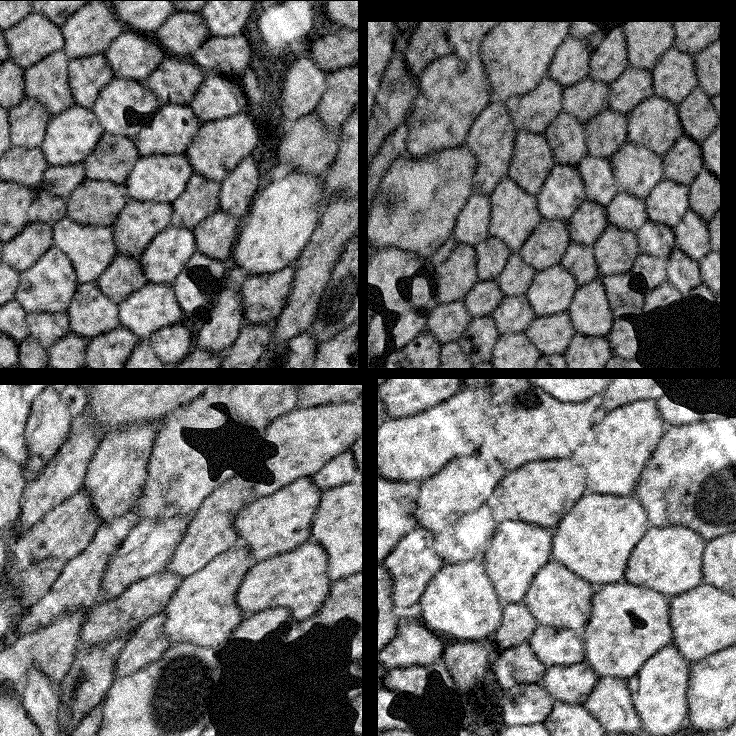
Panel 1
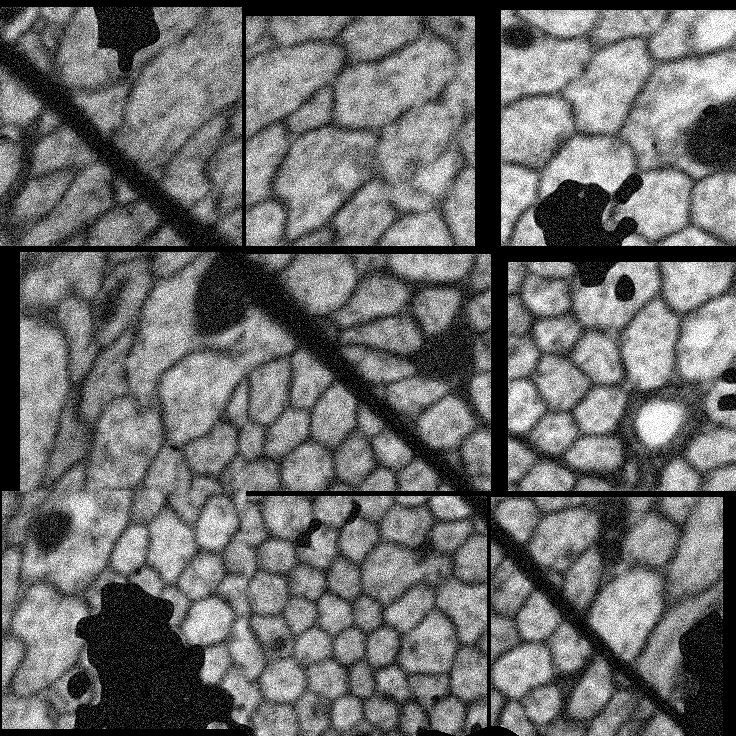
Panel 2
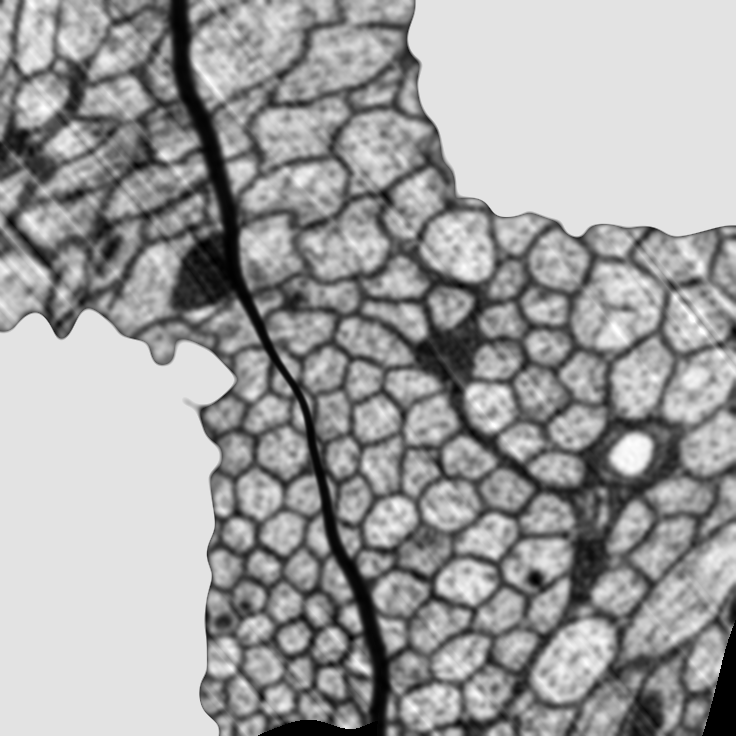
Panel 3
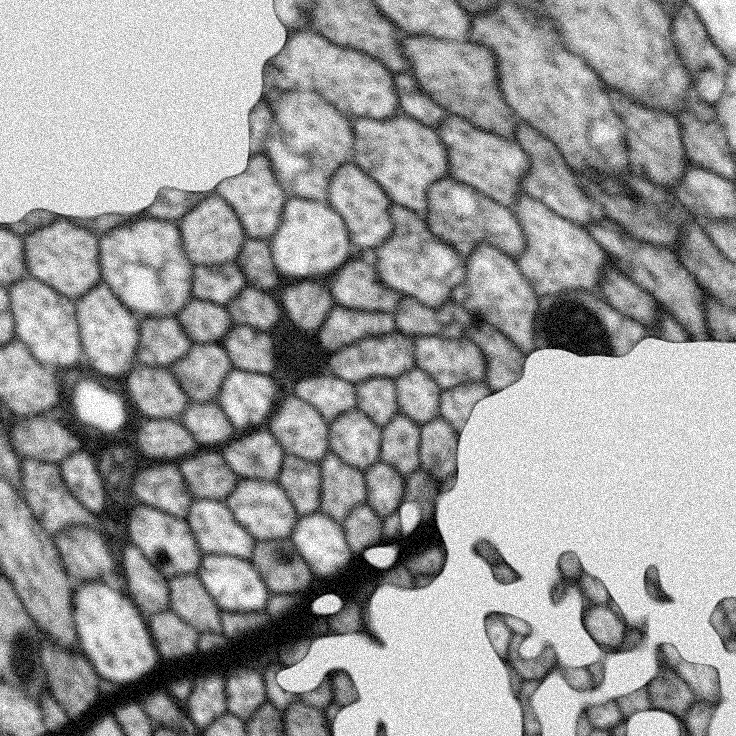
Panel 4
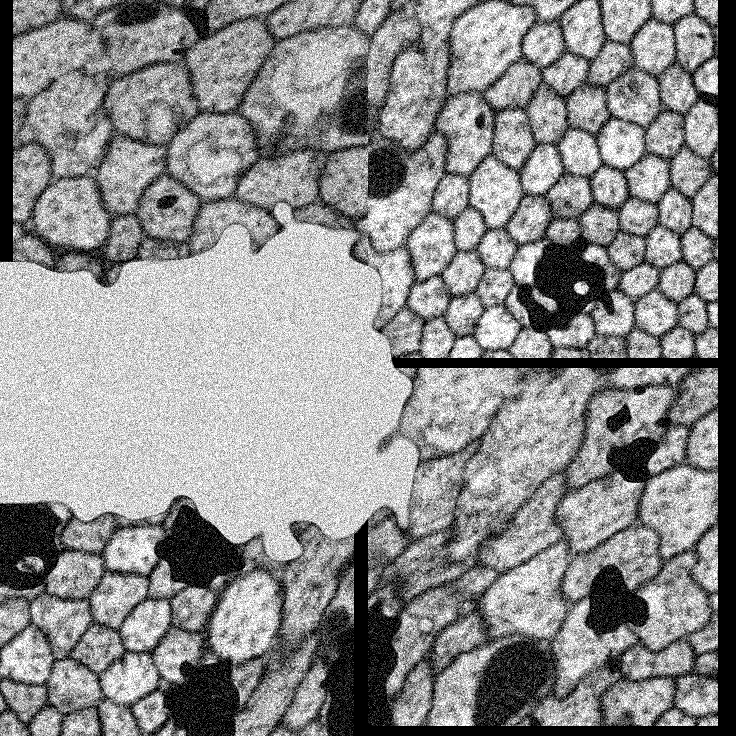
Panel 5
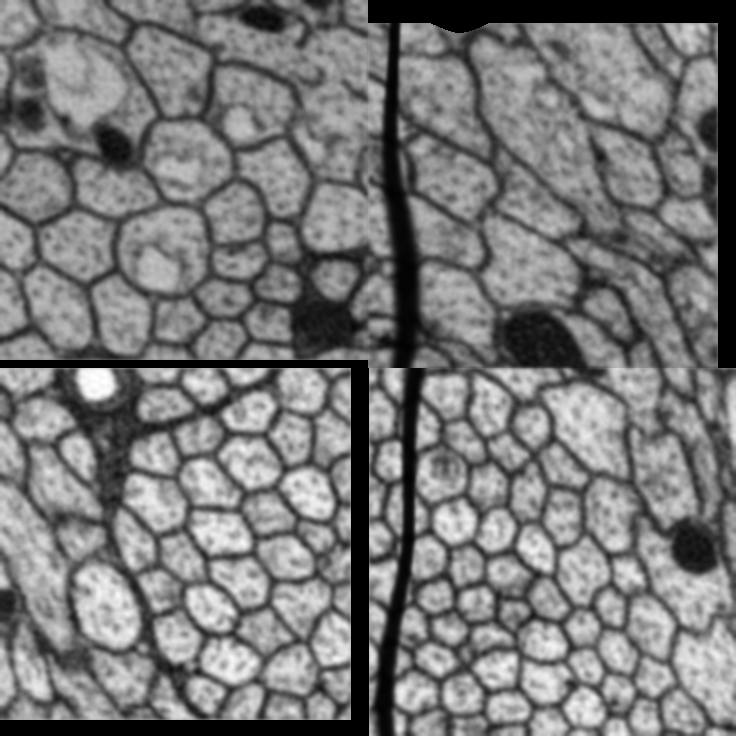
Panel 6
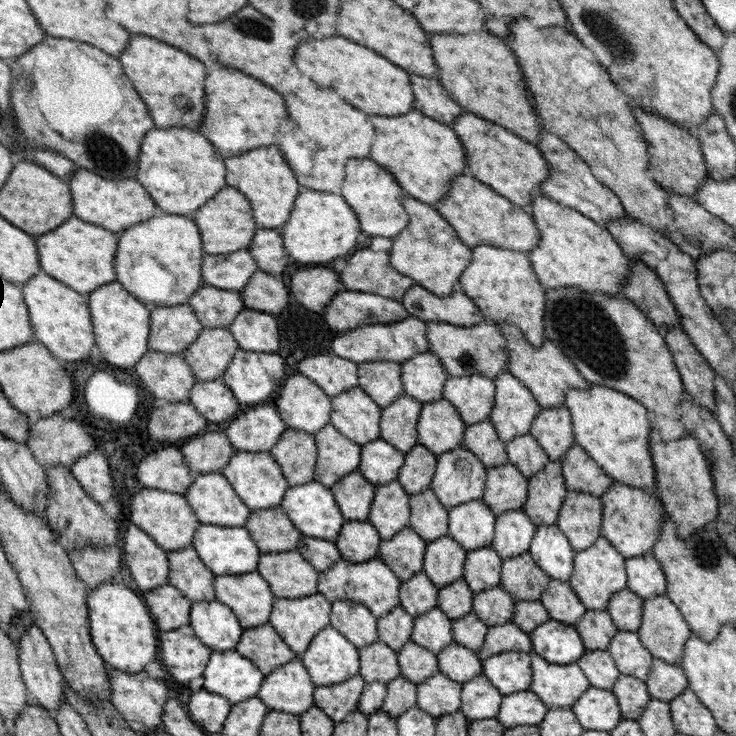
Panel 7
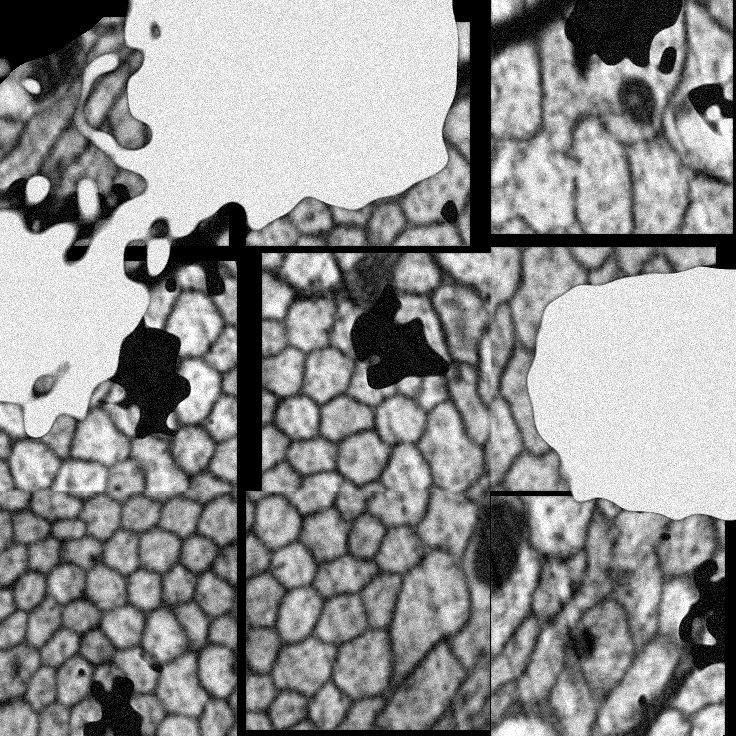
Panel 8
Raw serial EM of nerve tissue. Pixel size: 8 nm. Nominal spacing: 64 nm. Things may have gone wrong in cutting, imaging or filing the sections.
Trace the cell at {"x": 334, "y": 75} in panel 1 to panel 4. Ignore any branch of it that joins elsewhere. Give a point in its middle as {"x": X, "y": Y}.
{"x": 40, "y": 484}

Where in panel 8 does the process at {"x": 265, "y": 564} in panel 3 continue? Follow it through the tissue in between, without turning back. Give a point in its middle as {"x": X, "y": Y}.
{"x": 197, "y": 553}

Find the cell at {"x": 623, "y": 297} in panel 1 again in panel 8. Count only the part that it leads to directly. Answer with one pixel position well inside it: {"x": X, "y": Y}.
{"x": 193, "y": 621}

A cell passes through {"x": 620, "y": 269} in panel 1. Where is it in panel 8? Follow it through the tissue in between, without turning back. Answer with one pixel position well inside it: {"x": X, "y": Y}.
{"x": 213, "y": 595}

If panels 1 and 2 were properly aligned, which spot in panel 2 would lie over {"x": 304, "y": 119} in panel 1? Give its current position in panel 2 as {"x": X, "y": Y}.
{"x": 655, "y": 506}

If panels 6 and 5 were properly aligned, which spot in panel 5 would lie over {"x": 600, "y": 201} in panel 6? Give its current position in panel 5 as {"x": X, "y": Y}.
{"x": 452, "y": 537}

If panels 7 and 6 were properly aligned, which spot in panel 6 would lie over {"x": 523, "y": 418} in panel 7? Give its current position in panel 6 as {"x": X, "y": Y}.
{"x": 507, "y": 417}

